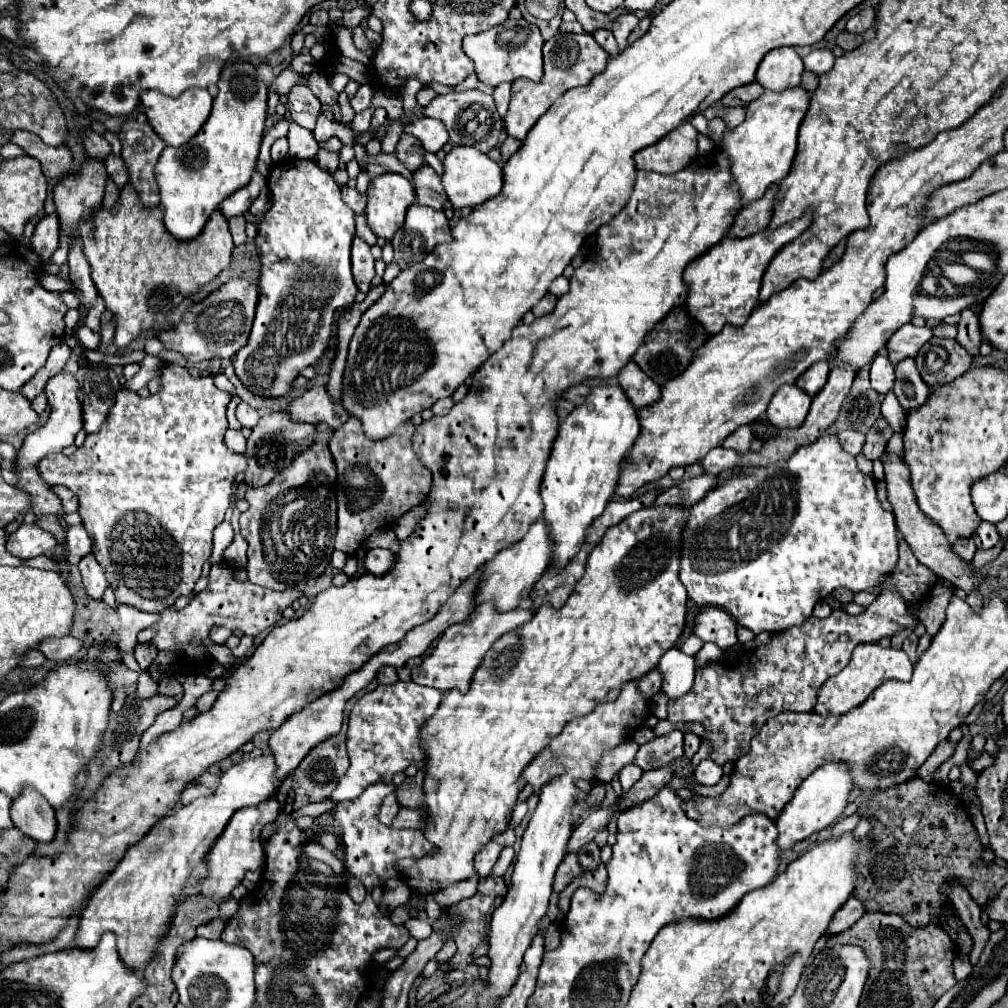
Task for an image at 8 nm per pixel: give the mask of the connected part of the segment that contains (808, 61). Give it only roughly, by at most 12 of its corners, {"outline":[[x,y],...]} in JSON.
{"outline":[[812,51],[804,57],[806,71],[822,75],[834,65],[832,51]]}

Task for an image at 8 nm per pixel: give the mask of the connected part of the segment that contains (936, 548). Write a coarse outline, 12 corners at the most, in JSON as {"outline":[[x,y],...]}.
{"outline":[[884,453],[888,501],[914,555],[970,593],[982,579],[916,503],[902,457]]}

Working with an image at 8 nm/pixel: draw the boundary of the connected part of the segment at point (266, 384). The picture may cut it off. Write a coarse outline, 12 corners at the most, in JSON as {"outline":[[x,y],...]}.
{"outline":[[312,159],[268,175],[234,371],[294,391],[354,303],[354,211]]}

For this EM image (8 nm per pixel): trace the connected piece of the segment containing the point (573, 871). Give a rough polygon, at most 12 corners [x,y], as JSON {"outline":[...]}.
{"outline":[[568,853],[556,871],[554,891],[562,891],[584,873],[576,853]]}

